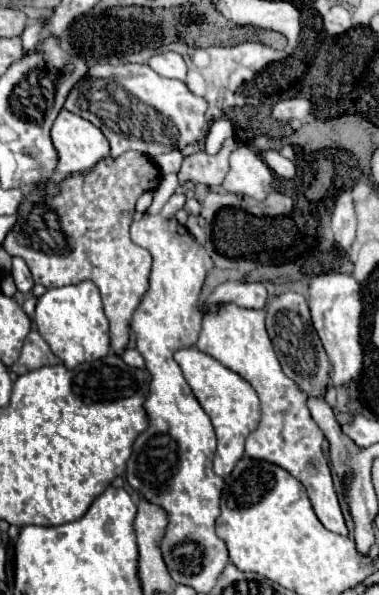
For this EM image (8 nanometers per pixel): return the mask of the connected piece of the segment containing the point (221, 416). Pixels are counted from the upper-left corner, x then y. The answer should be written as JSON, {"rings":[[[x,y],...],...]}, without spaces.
{"rings":[[[196,347],[180,349],[174,353],[176,363],[180,365],[184,379],[188,381],[194,397],[210,417],[216,437],[218,437],[218,449],[214,455],[214,473],[220,477],[228,477],[232,473],[234,465],[244,455],[244,441],[246,437],[258,427],[260,423],[260,401],[256,391],[250,383],[246,383],[240,375],[212,359],[210,355],[198,351]]]}

